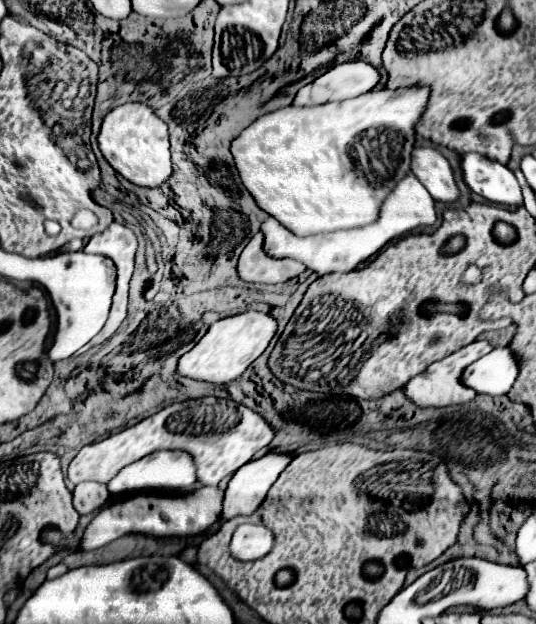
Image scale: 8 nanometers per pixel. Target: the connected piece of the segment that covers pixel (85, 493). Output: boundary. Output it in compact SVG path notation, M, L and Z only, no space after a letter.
M85 481L79 483L73 489L73 505L81 515L87 513L95 513L101 507L105 507L113 497L109 495L109 491L105 491L105 483L97 483L97 481Z

